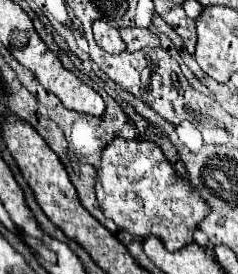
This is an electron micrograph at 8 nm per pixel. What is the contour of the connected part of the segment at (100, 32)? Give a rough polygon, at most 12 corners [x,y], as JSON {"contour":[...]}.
{"contour":[[93,23],[97,45],[111,55],[125,51],[119,31]]}

